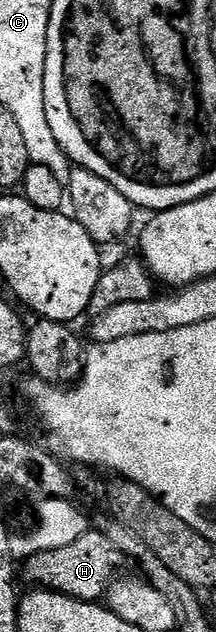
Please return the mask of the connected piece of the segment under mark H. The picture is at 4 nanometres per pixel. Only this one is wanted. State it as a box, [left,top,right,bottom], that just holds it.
[27,530,124,601]

